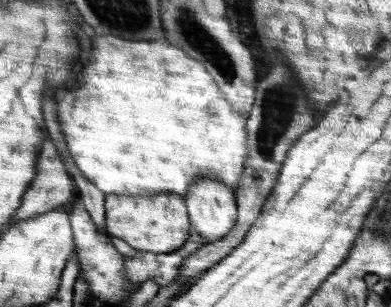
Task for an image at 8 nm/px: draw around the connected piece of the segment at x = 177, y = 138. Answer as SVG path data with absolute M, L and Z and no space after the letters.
M99 36L93 40L93 52L85 62L85 70L83 70L83 84L79 90L73 90L69 94L65 94L65 100L59 102L59 120L63 126L63 134L67 136L67 148L69 155L73 157L73 162L81 170L81 174L89 179L101 192L106 195L117 194L125 196L155 196L163 194L163 192L173 192L185 197L189 191L189 186L197 180L201 180L203 176L213 176L215 180L223 182L225 186L232 189L233 194L237 195L241 174L245 169L245 162L249 159L249 149L247 146L247 130L245 130L245 116L241 112L235 112L230 102L227 102L223 92L211 78L211 74L207 74L207 70L193 58L185 56L179 48L167 44L165 40L155 40L155 42L125 42L113 36Z

